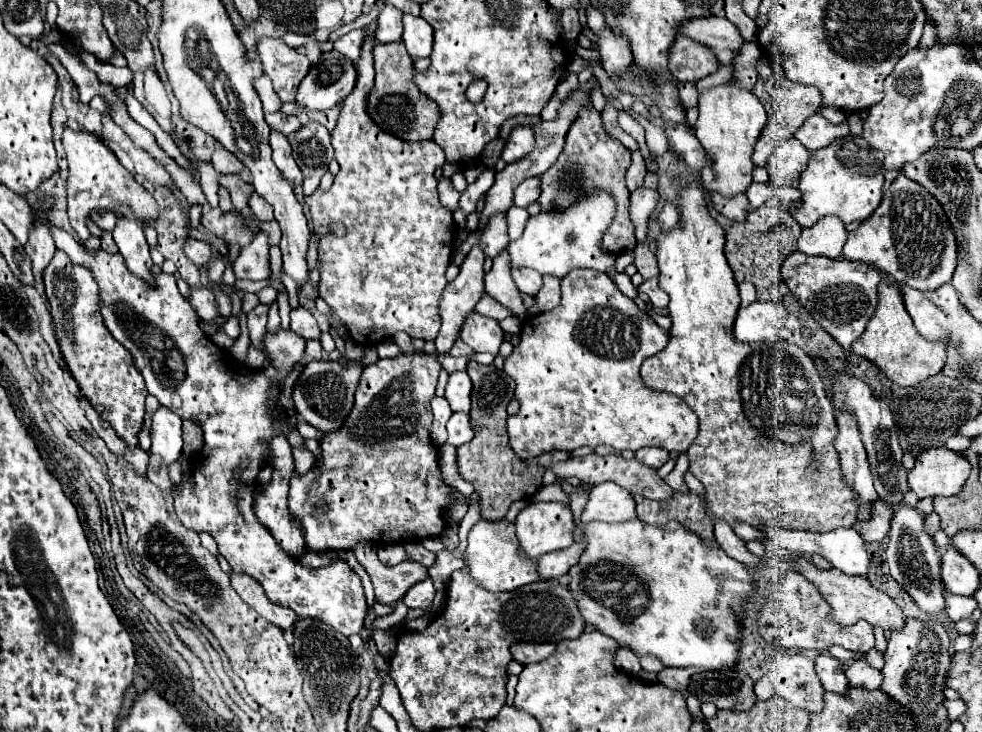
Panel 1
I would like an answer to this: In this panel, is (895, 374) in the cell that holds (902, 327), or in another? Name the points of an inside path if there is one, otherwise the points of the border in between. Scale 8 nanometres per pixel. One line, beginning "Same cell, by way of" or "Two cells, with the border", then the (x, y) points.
Same cell, by way of (897, 351)

